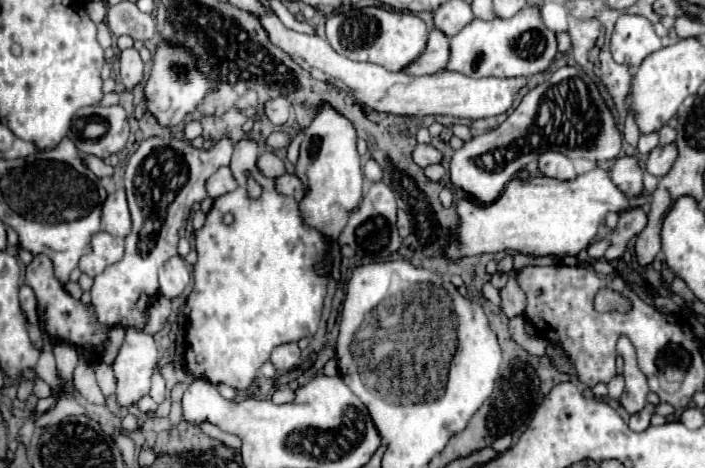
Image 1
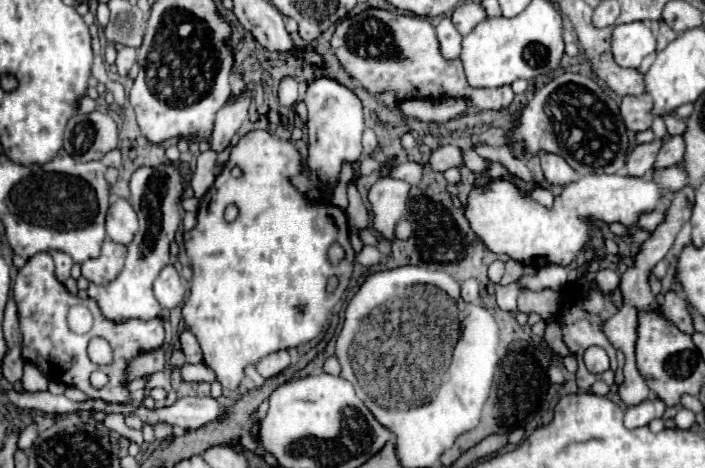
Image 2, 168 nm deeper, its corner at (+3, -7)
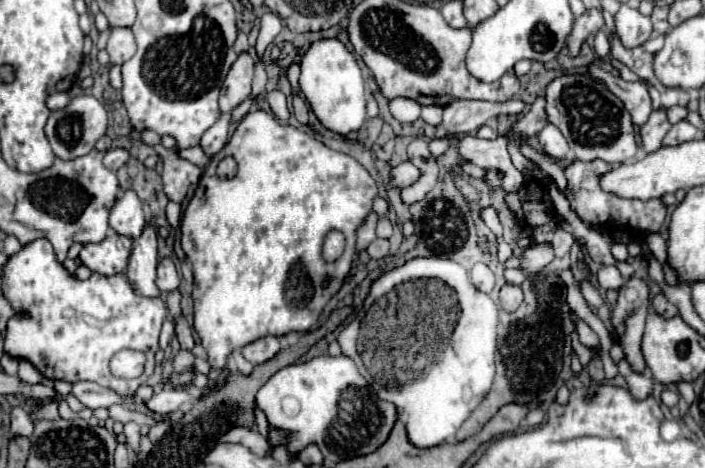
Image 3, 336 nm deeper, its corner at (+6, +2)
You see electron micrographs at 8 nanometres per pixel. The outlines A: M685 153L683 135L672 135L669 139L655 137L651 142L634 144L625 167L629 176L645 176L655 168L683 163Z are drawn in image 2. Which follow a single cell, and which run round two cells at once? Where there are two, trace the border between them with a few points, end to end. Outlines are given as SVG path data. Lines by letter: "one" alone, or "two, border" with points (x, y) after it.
A: two, border (665, 139), (657, 151), (653, 168)

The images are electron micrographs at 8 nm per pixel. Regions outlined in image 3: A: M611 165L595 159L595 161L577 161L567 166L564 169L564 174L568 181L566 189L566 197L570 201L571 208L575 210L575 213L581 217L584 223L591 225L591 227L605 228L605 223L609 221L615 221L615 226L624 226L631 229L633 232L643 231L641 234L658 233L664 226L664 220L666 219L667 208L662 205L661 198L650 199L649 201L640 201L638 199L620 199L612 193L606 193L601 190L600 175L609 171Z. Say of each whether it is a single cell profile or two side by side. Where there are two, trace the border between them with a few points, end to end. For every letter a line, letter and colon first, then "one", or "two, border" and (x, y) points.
A: one

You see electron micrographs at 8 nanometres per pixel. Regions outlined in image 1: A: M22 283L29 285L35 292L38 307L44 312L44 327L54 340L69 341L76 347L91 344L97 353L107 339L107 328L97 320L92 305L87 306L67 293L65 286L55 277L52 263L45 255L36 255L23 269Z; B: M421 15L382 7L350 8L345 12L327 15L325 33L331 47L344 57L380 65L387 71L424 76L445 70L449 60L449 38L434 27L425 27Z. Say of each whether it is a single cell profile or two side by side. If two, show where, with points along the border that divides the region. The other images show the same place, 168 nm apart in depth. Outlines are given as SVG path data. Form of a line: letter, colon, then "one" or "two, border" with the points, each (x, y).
A: one
B: two, border (429, 28), (424, 47), (402, 71)

